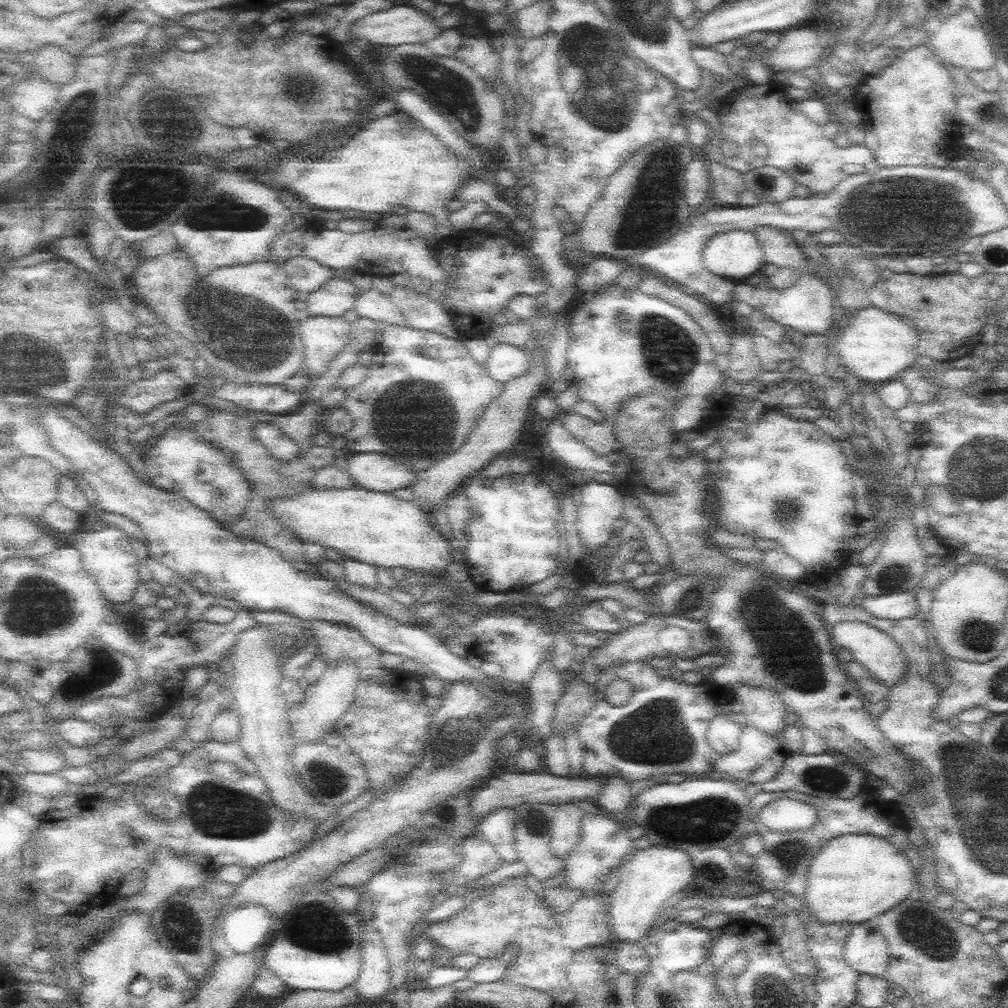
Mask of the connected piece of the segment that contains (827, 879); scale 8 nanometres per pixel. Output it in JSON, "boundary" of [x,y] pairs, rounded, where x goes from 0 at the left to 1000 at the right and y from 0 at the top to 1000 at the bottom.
{"boundary":[[[839,827],[826,831],[808,851],[800,873],[800,886],[797,892],[801,903],[813,913],[814,917],[827,918],[842,916],[845,919],[877,908],[881,903],[896,895],[910,878],[911,862],[899,846],[891,843],[879,831],[865,827]]]}

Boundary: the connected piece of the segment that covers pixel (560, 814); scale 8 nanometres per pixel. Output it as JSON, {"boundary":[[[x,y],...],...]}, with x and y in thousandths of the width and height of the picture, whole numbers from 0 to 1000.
{"boundary":[[[562,796],[551,802],[547,813],[547,840],[552,849],[562,852],[569,841],[573,841],[579,808],[571,796]]]}

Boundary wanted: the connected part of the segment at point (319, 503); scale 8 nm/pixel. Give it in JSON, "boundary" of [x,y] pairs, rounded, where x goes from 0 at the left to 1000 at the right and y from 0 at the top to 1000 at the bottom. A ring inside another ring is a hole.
{"boundary":[[[310,482],[302,489],[296,489],[294,491],[284,491],[284,493],[274,493],[270,497],[270,502],[272,502],[272,512],[284,522],[288,524],[294,532],[298,533],[300,539],[312,539],[317,541],[318,543],[330,544],[336,546],[341,553],[347,552],[356,558],[363,558],[364,560],[369,560],[371,562],[379,562],[383,563],[399,563],[405,565],[405,568],[409,569],[421,569],[421,572],[425,573],[423,569],[436,569],[443,563],[443,562],[448,559],[447,556],[447,540],[446,535],[440,534],[438,528],[433,524],[433,520],[430,519],[429,513],[425,512],[426,507],[422,504],[416,502],[415,498],[403,497],[395,494],[390,489],[375,488],[369,486],[363,486],[361,484],[347,484],[347,485],[321,485],[313,486]]]}

